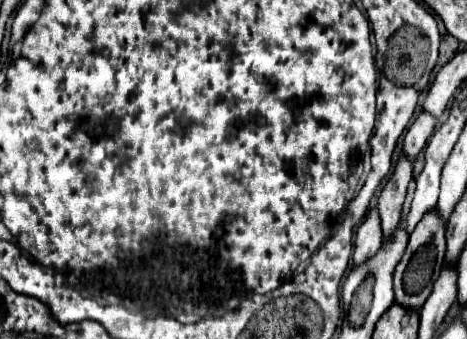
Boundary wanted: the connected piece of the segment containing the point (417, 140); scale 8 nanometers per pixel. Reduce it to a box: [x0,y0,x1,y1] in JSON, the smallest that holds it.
[404,111,436,161]

